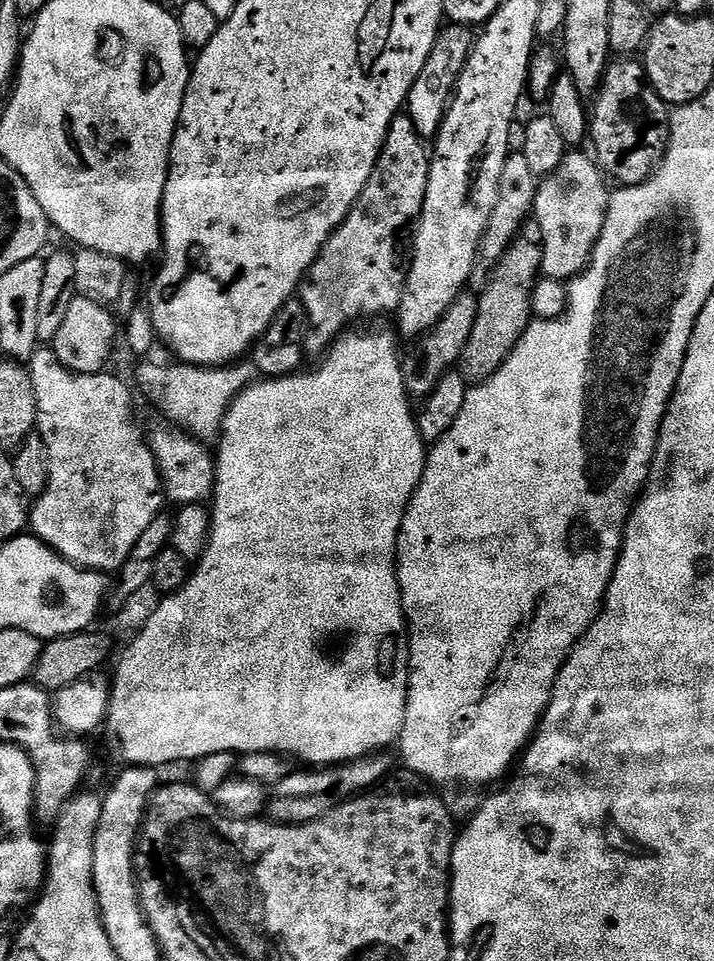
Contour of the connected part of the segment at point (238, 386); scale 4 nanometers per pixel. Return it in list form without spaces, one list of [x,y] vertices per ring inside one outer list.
[[[237,362],[222,368],[198,368],[194,364],[175,363],[138,365],[135,387],[144,391],[145,398],[164,415],[161,417],[165,421],[186,430],[187,435],[201,442],[215,441],[223,429],[228,407],[240,393],[257,383],[255,364]]]

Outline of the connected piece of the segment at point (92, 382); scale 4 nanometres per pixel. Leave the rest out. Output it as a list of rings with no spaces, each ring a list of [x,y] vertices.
[[[48,346],[37,347],[26,367],[32,376],[34,398],[38,402],[36,432],[48,453],[48,484],[42,495],[35,497],[30,508],[31,535],[79,568],[105,574],[119,573],[126,558],[130,558],[130,550],[134,550],[134,542],[138,542],[146,526],[161,515],[163,508],[160,507],[166,504],[160,467],[145,429],[140,429],[136,421],[133,389],[128,389],[108,370],[94,374],[71,372],[58,362],[55,352]]]

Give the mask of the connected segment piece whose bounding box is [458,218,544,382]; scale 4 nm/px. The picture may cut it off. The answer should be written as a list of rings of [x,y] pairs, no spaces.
[[[530,218],[520,227],[520,233],[513,238],[506,254],[502,254],[502,258],[492,269],[484,291],[479,293],[478,322],[474,322],[470,342],[466,342],[466,350],[458,365],[465,380],[489,380],[500,369],[502,362],[506,362],[506,358],[532,323],[532,291],[542,276],[540,263],[543,253],[542,226],[538,226],[536,219]]]

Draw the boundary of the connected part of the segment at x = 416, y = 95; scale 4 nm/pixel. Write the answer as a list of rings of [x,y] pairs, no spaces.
[[[449,23],[441,31],[434,42],[434,50],[430,50],[430,58],[426,58],[426,66],[422,74],[418,74],[418,82],[408,95],[406,114],[418,126],[418,134],[425,138],[435,137],[440,131],[440,123],[444,120],[444,112],[460,77],[460,72],[466,66],[466,58],[474,43],[474,32],[471,27]]]

